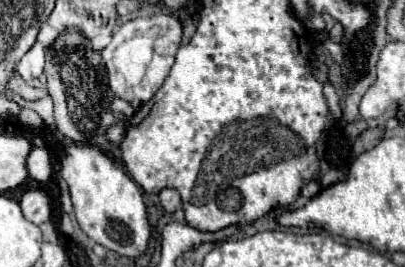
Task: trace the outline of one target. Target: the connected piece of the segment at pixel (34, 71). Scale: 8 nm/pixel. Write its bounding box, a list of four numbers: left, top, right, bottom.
[16,41,44,81]

